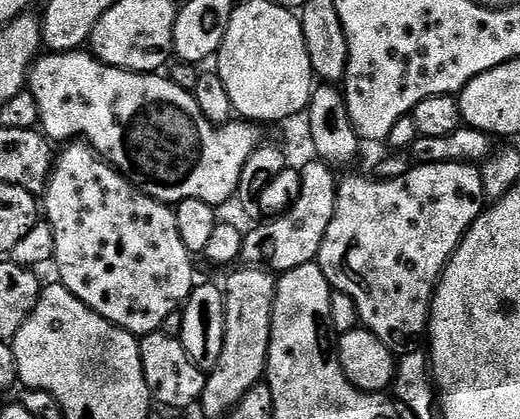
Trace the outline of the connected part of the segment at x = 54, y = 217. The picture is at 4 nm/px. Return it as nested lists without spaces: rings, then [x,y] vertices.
[[[70,142],[65,145],[62,153],[55,155],[52,160],[52,167],[49,177],[44,185],[44,195],[40,200],[40,208],[44,213],[45,223],[49,224],[54,235],[54,258],[53,267],[58,267],[57,279],[69,290],[73,296],[80,298],[96,314],[100,314],[110,324],[122,328],[126,332],[145,334],[147,332],[159,331],[161,323],[168,314],[181,309],[186,299],[196,287],[194,280],[194,264],[192,254],[180,242],[180,230],[176,230],[176,218],[173,207],[169,204],[161,204],[159,200],[153,200],[148,194],[141,192],[137,186],[125,180],[119,172],[110,164],[107,164],[89,144],[85,142]]]

